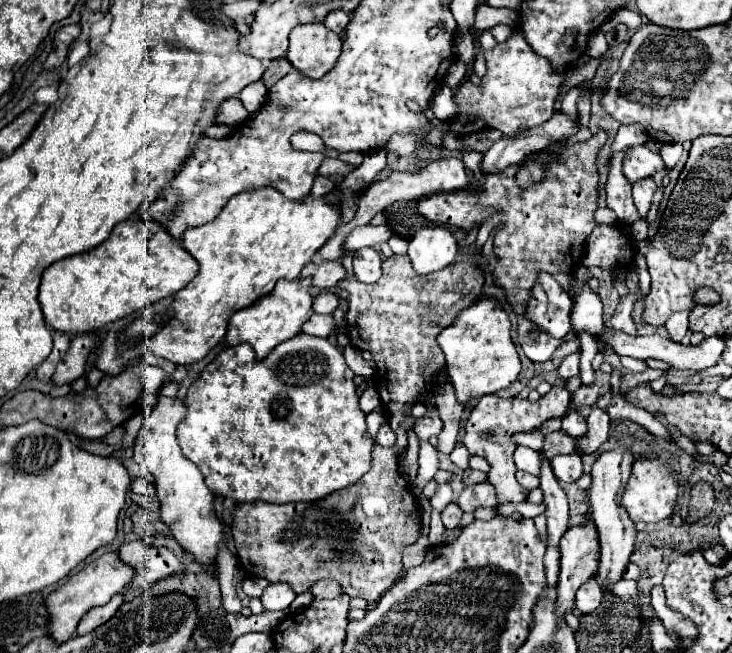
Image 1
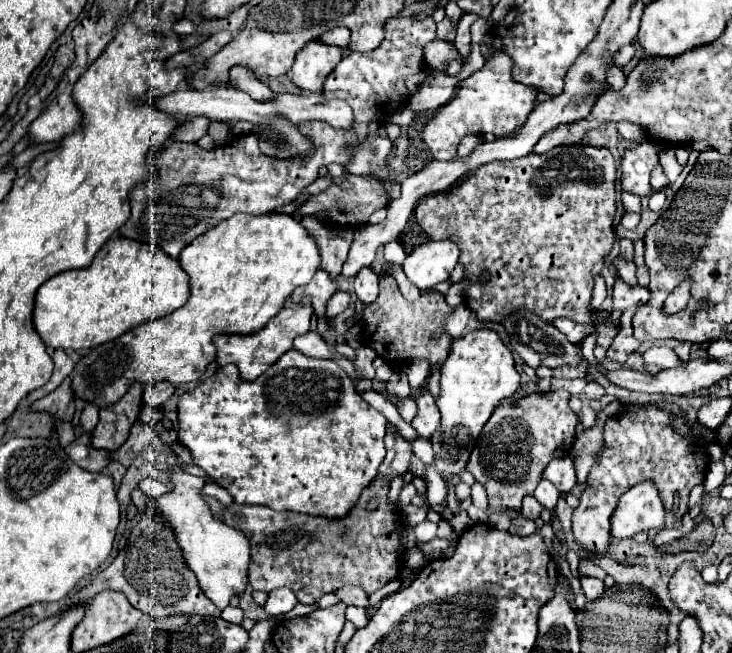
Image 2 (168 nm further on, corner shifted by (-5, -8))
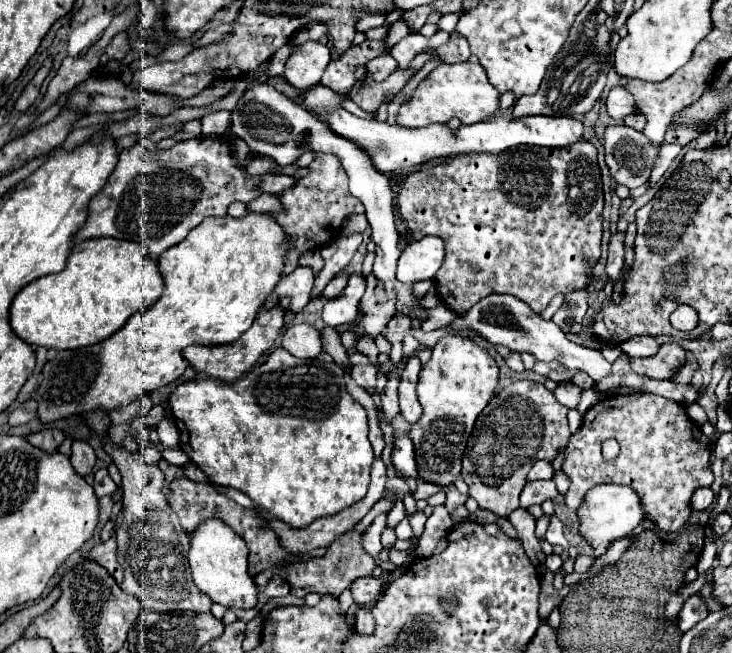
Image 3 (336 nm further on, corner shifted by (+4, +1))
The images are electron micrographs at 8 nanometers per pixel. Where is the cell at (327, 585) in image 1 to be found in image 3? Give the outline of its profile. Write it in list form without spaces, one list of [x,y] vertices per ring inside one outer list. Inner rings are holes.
[[[371,576],[369,578],[357,578],[357,580],[353,580],[349,590],[353,592],[353,600],[359,606],[367,606],[379,598],[379,594],[383,592],[383,582],[379,578],[371,578]]]

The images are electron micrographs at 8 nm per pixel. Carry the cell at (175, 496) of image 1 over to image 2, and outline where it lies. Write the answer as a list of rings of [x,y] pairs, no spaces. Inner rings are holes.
[[[182,465],[172,473],[172,491],[162,495],[156,503],[158,513],[164,517],[168,525],[172,525],[178,543],[184,551],[188,567],[198,577],[198,583],[204,595],[218,607],[224,609],[230,605],[232,595],[242,595],[248,585],[248,565],[250,565],[250,545],[244,533],[216,521],[208,511],[206,501],[200,491],[204,487],[204,479],[196,475],[188,475]]]

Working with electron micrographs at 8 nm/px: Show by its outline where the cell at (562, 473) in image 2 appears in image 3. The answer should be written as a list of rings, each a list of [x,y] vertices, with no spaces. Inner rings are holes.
[[[539,460],[539,462],[531,468],[527,480],[551,480],[551,476],[553,476],[553,466],[551,466],[551,462]]]

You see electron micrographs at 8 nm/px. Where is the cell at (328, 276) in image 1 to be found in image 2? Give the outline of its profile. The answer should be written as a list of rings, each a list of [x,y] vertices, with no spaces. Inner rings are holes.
[[[318,269],[308,285],[304,285],[304,295],[312,297],[312,309],[318,319],[318,333],[326,331],[326,301],[338,291],[338,285],[328,277],[326,271]]]

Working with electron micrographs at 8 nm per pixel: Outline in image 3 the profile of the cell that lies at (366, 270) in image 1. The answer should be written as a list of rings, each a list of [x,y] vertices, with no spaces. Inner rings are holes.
[[[353,272],[349,274],[349,284],[343,290],[341,296],[329,300],[323,308],[323,320],[327,326],[337,328],[339,324],[349,324],[357,318],[359,314],[359,300],[363,298],[367,288],[365,276],[361,272]]]

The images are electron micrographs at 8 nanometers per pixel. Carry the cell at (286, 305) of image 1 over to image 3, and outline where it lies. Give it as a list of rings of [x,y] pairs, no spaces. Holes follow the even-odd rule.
[[[273,306],[273,308],[261,308],[253,326],[241,334],[241,338],[233,344],[217,344],[217,346],[203,346],[203,344],[193,344],[185,348],[185,358],[189,360],[189,364],[199,372],[199,374],[207,374],[207,376],[215,376],[221,380],[237,380],[241,378],[245,372],[249,372],[255,362],[261,358],[263,352],[267,352],[269,348],[273,348],[275,340],[279,338],[281,330],[285,328],[285,314],[287,308],[285,306]]]

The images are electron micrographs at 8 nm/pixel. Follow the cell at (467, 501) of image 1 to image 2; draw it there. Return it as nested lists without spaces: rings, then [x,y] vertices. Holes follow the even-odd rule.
[[[461,510],[460,512],[456,513],[452,519],[450,519],[450,525],[454,527],[454,531],[456,533],[463,533],[466,529],[469,529],[472,524],[471,519],[466,511]]]

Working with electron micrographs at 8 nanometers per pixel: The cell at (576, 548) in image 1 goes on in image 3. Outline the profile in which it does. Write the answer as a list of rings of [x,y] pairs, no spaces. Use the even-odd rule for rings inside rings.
[[[635,392],[627,396],[607,396],[583,414],[581,428],[577,430],[577,434],[571,436],[567,444],[563,472],[569,476],[571,486],[569,486],[569,492],[565,494],[565,504],[571,512],[577,512],[585,502],[587,492],[595,484],[627,484],[635,488],[635,492],[639,492],[645,506],[645,516],[655,520],[663,532],[675,532],[687,522],[691,514],[689,498],[693,490],[699,486],[711,486],[713,472],[709,464],[711,464],[711,442],[701,432],[701,428],[689,420],[685,406],[679,406],[679,402],[675,400],[667,400],[663,396],[645,394],[645,392]],[[609,438],[617,438],[621,446],[619,456],[611,462],[603,460],[601,456],[601,444],[603,440],[609,440]]]

